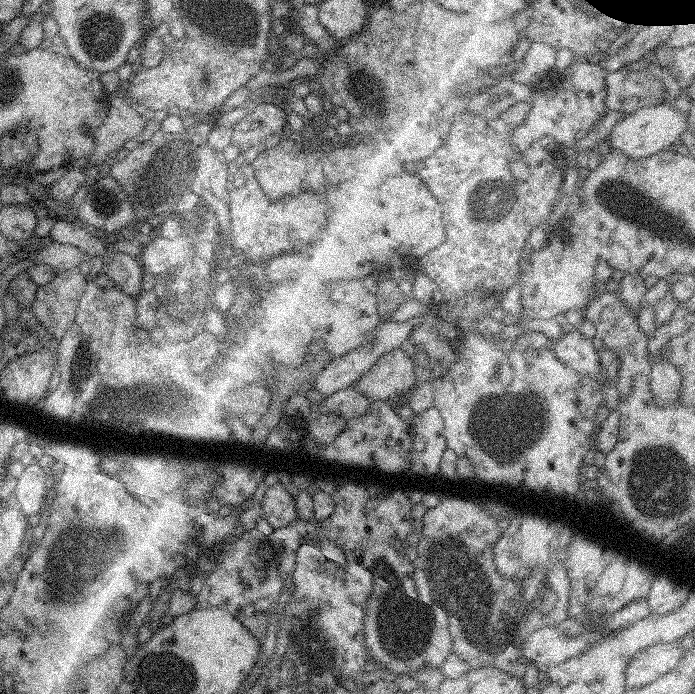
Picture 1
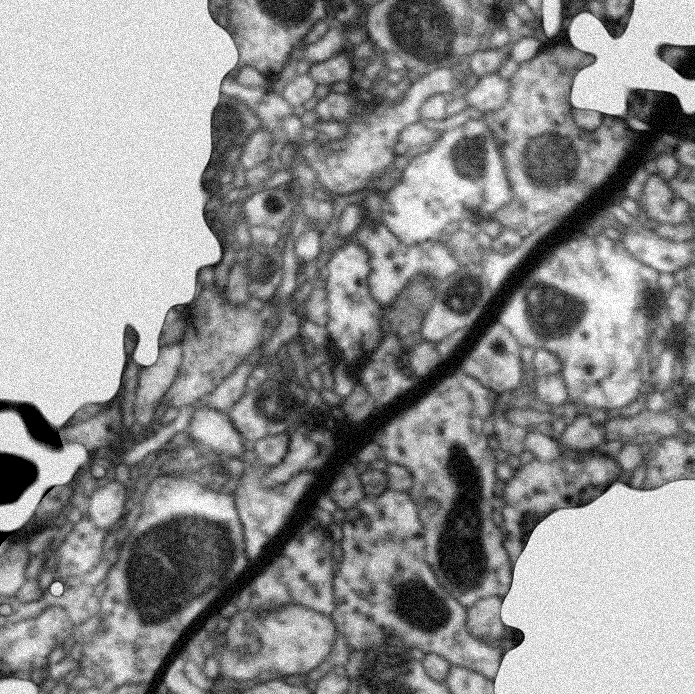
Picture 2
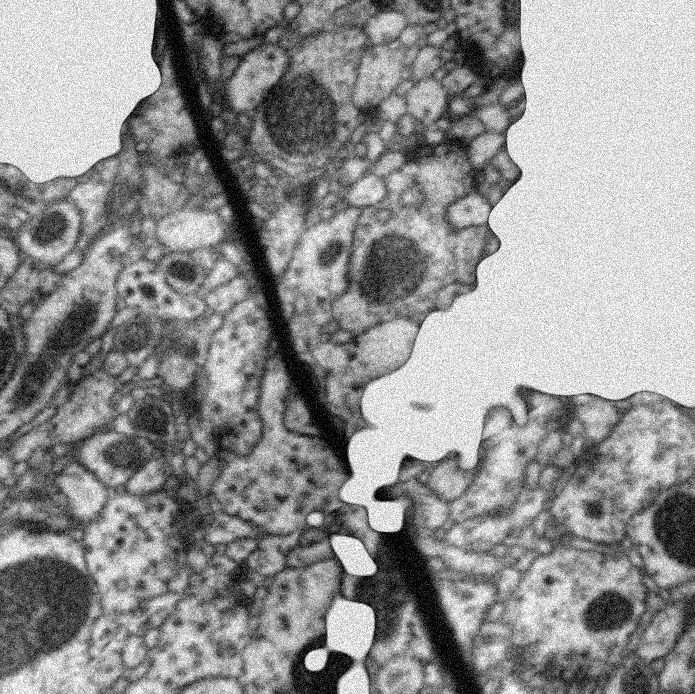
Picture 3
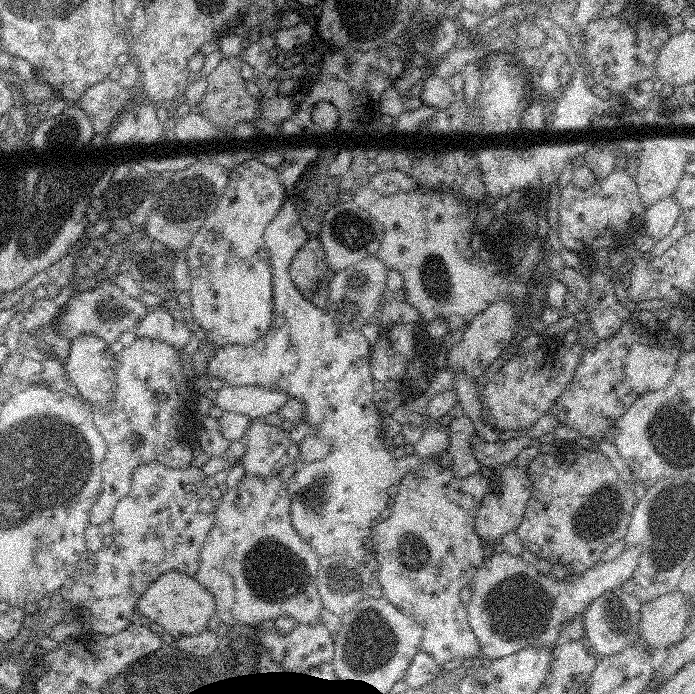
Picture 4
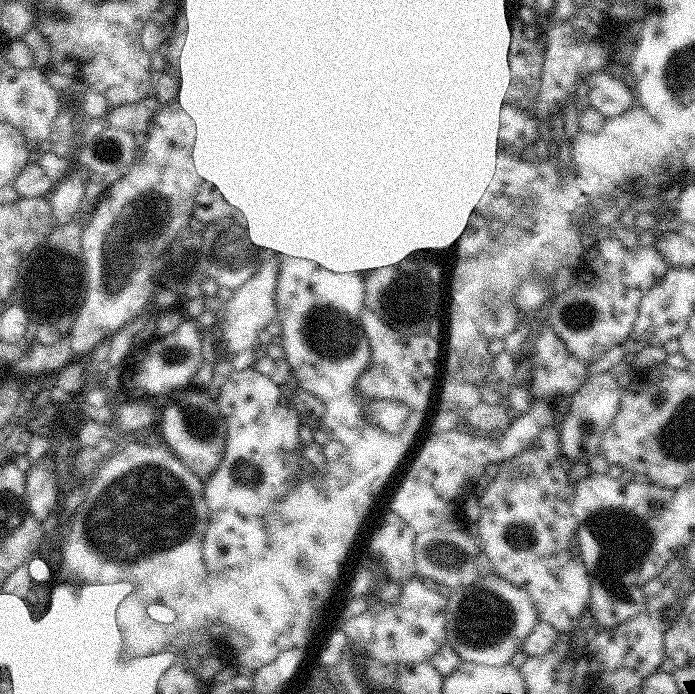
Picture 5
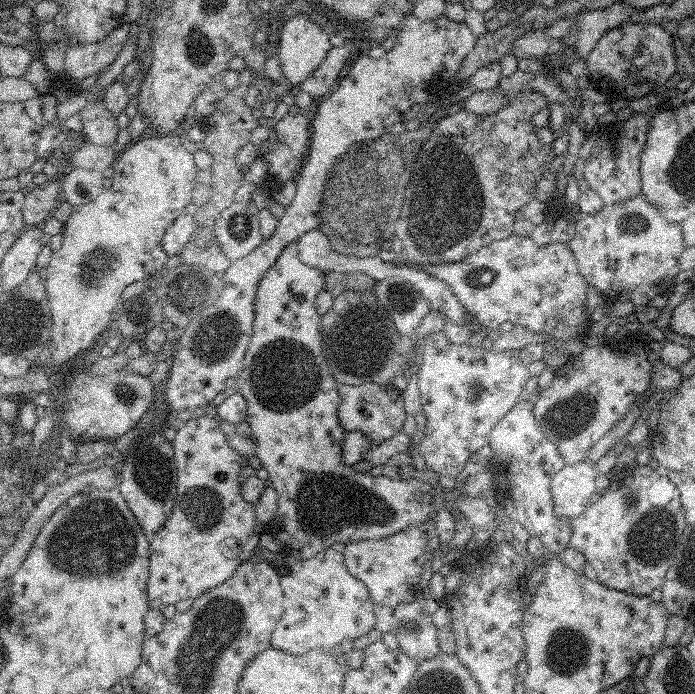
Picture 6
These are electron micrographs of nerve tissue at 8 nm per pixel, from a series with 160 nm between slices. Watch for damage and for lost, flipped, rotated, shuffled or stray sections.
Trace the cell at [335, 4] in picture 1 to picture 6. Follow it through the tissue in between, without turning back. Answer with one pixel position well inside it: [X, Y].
[303, 46]

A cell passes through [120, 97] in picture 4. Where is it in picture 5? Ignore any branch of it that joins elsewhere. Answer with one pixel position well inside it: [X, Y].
[136, 118]

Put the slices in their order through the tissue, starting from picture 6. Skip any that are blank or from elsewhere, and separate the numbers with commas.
6, 5, 4, 3, 2, 1

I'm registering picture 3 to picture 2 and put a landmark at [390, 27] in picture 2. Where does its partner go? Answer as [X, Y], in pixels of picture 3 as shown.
[271, 122]

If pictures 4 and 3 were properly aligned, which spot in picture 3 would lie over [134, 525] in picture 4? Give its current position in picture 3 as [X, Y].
[173, 637]

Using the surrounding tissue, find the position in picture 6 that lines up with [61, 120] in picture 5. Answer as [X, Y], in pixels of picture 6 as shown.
[36, 154]

